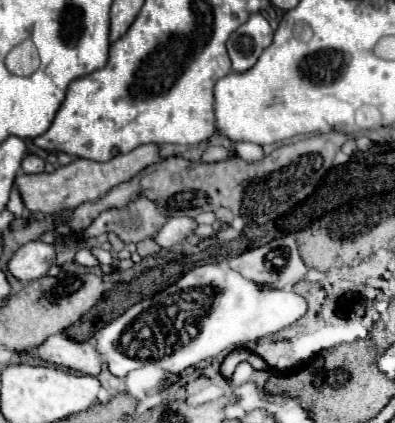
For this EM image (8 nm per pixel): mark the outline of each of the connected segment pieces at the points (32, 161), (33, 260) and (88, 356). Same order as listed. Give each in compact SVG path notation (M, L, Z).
M28 154L24 160L22 160L22 170L26 174L36 174L36 172L44 172L44 160L36 154Z
M34 240L34 242L28 242L16 250L12 260L8 262L8 270L18 280L30 282L30 280L42 278L54 262L56 262L54 244Z
M66 334L50 336L32 354L40 356L42 360L46 360L50 364L56 364L56 366L62 366L68 370L76 370L82 374L90 374L90 376L96 376L102 370L98 350L94 350L94 346L90 342L76 342L76 340L68 338Z

